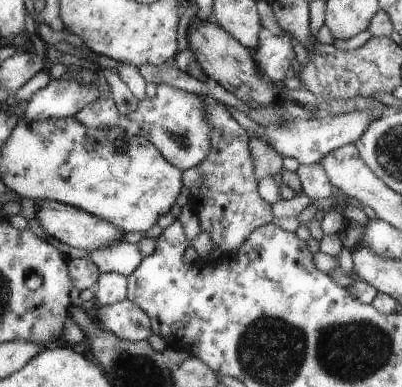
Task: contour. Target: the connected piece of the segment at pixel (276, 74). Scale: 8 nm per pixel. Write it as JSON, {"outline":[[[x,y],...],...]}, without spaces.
{"outline":[[[283,32],[281,35],[260,40],[257,45],[255,59],[257,59],[257,69],[273,81],[273,85],[282,85],[287,69],[291,67],[295,59],[293,51],[293,39],[290,33]]]}

